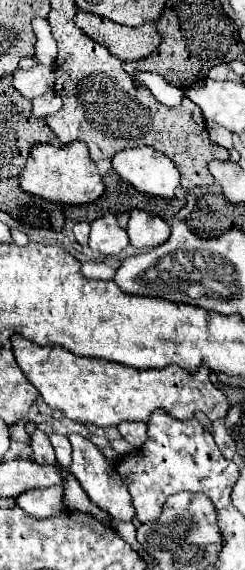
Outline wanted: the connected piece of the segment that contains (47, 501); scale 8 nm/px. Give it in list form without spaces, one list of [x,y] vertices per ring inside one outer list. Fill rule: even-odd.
[[[47,487],[47,489],[31,489],[17,497],[17,507],[29,513],[35,519],[55,517],[65,511],[63,505],[63,487]]]

